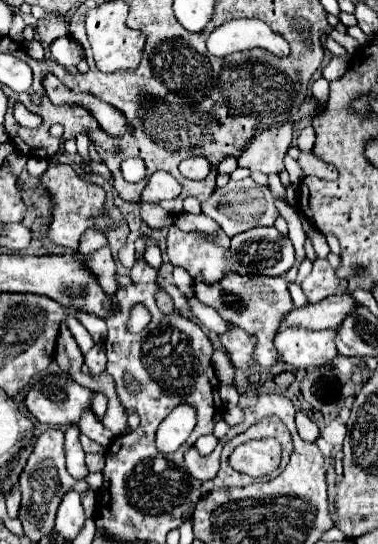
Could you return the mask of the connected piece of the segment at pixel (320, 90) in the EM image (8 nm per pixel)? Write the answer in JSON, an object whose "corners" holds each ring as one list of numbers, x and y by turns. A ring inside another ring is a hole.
{"corners":[[319,77,313,85,311,85,311,93,313,97,319,97,319,101,327,101,329,99,329,81]]}

